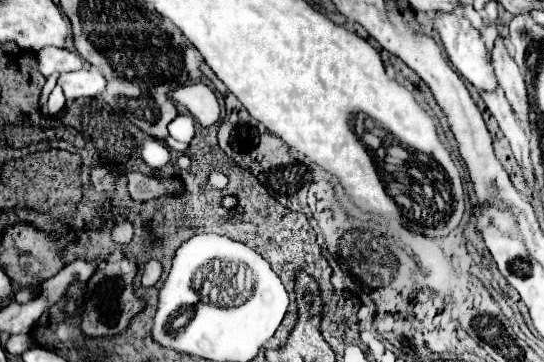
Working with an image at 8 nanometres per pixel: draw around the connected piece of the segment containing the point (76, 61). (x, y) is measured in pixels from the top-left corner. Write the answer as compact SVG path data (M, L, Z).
M44 47L38 51L38 65L40 73L44 77L60 71L78 71L84 67L84 61L78 53L68 51L68 49L58 49L58 47Z

